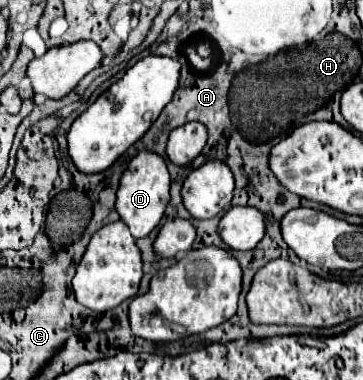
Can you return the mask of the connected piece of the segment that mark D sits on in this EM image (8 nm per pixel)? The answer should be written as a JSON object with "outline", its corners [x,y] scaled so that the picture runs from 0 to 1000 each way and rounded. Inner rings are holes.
{"outline":[[[383,400],[377,411],[358,418],[355,442],[333,463],[333,489],[322,500],[322,558],[333,579],[355,595],[366,626],[399,626],[421,600],[438,595],[449,558],[466,537],[466,447],[455,432],[455,416],[427,400]]]}

